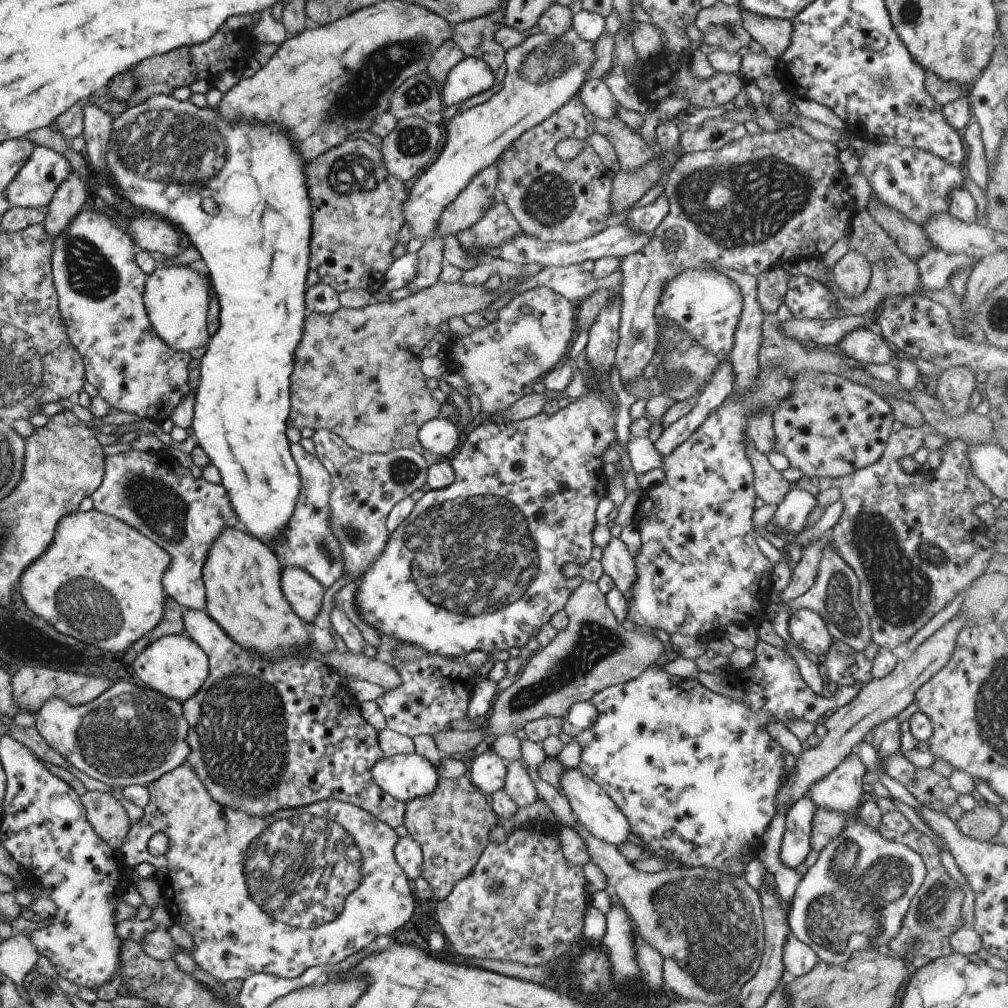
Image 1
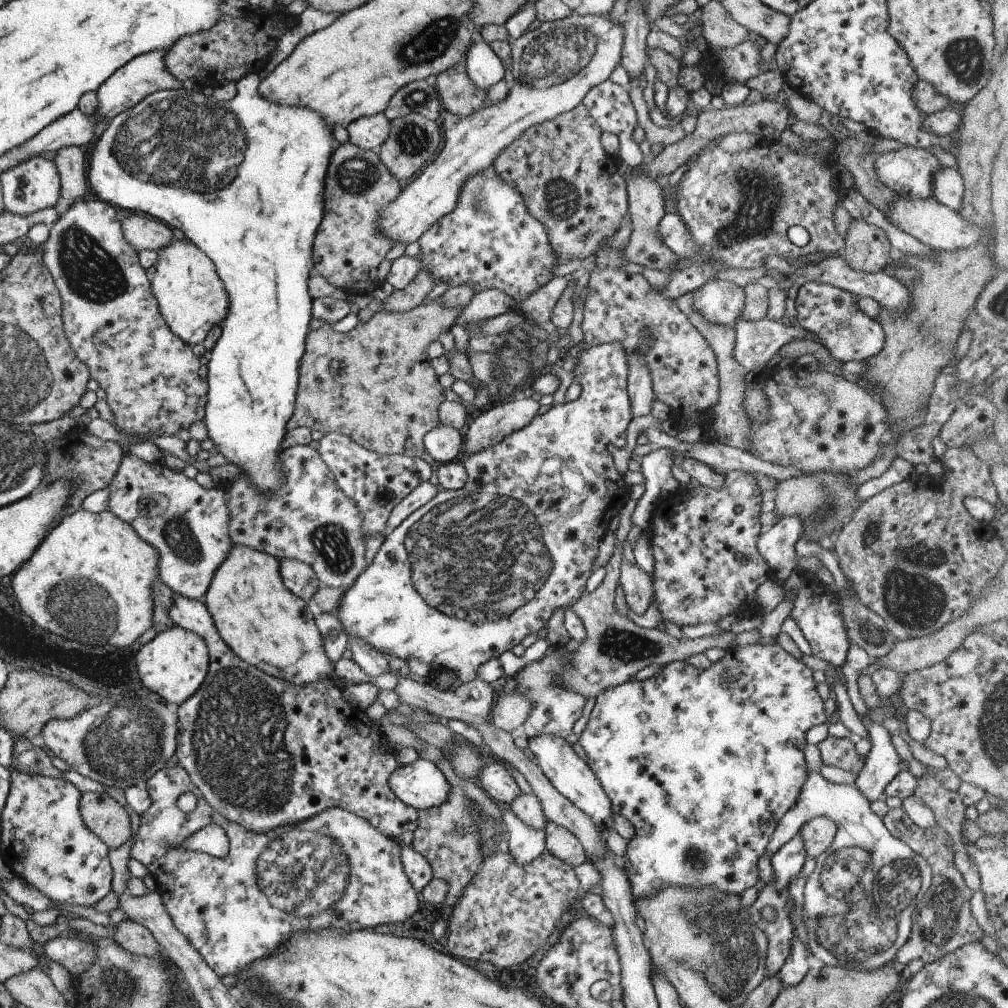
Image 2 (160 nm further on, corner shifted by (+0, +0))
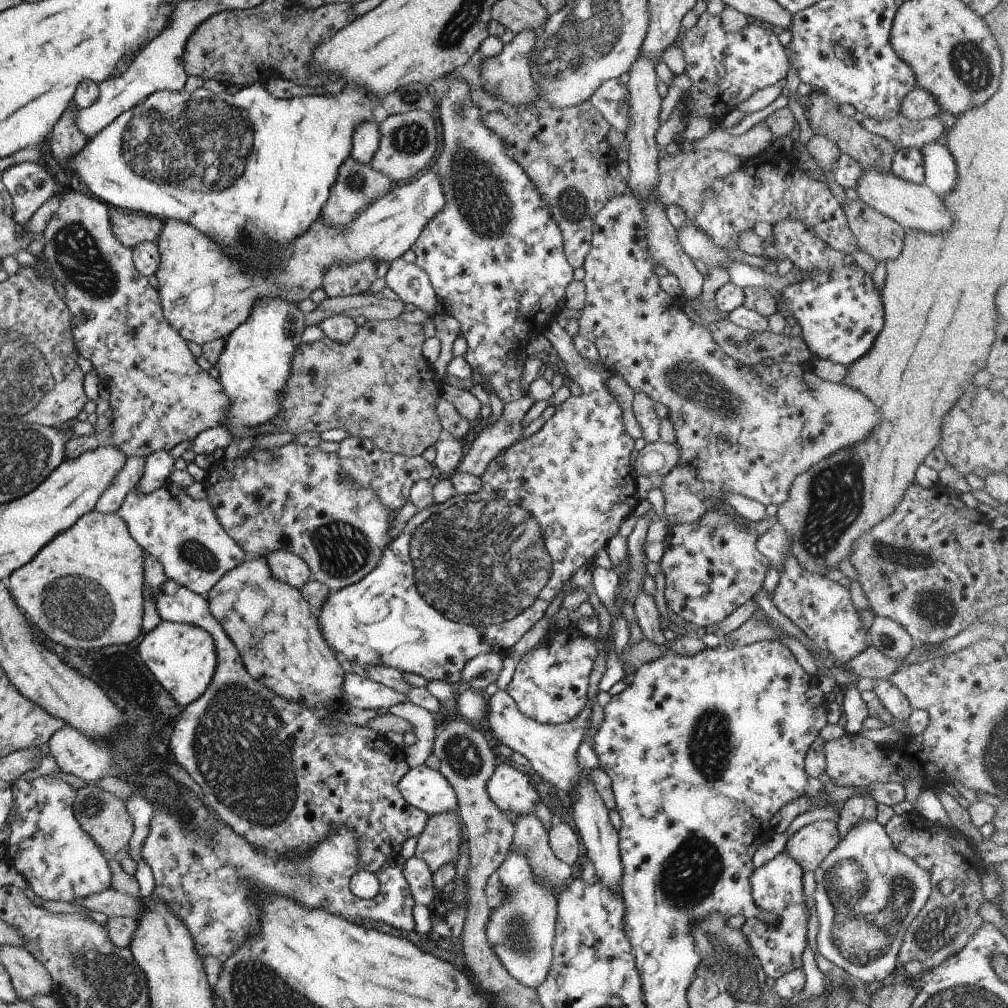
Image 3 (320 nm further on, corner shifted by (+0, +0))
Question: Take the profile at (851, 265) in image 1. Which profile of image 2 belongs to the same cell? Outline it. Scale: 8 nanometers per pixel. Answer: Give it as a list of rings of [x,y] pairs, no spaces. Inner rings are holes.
[[[852,219],[843,236],[845,263],[855,271],[875,273],[889,264],[891,242],[883,230]]]

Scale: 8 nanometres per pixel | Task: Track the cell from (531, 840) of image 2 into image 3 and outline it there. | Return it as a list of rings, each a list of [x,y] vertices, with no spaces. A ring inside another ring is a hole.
[[[521,850],[508,852],[496,872],[503,890],[507,890],[509,896],[490,910],[485,924],[487,943],[509,976],[522,986],[535,989],[545,980],[551,964],[551,946],[557,917],[555,894],[547,892],[533,880],[531,866]]]

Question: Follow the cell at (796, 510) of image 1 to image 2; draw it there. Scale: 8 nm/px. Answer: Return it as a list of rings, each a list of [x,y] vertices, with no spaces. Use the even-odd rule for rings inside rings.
[[[792,515],[780,519],[765,534],[758,535],[756,550],[780,583],[785,582],[793,568],[797,567],[794,546],[804,530],[801,518]]]

